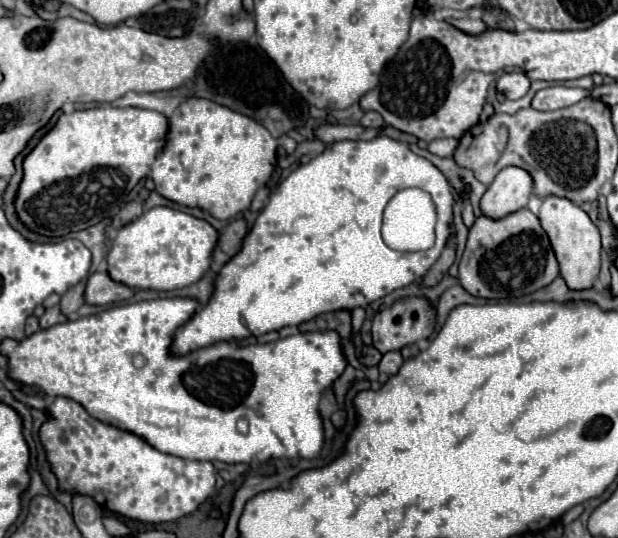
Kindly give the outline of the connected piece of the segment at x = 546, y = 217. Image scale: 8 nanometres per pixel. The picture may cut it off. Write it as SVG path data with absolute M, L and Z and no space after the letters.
M548 195L540 205L538 219L542 223L542 229L550 237L552 249L560 263L560 275L566 279L568 287L570 289L594 287L594 281L600 271L600 233L598 227L588 217L588 213L582 207L574 205L570 199Z

